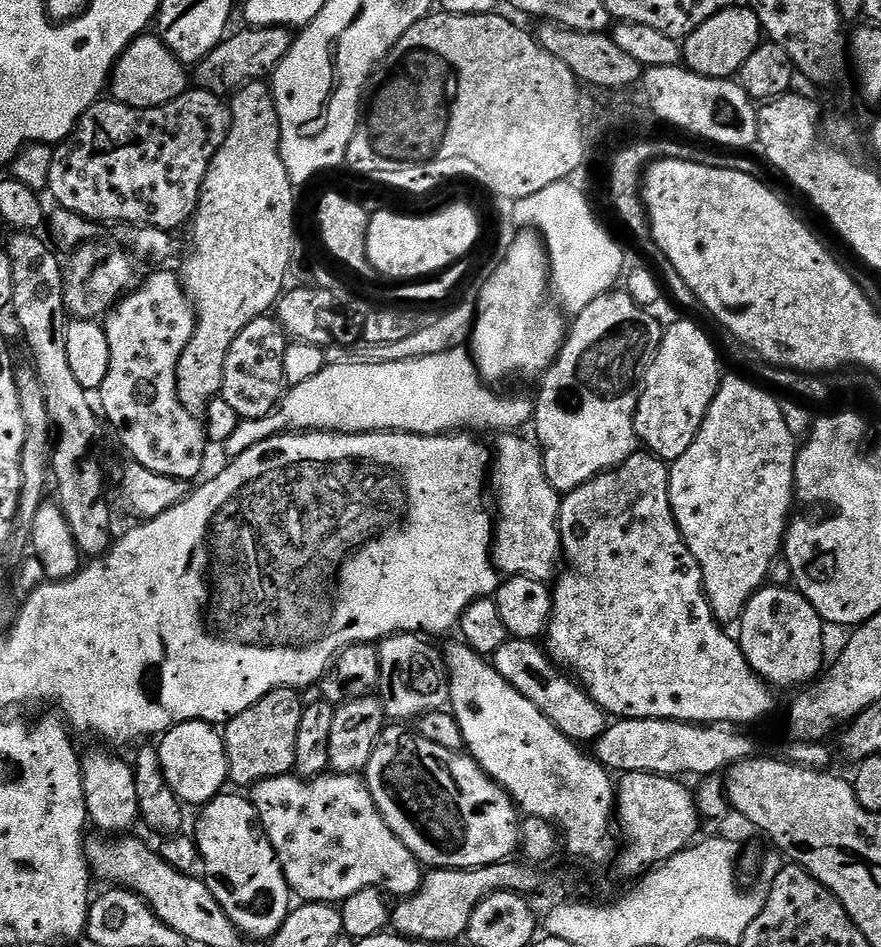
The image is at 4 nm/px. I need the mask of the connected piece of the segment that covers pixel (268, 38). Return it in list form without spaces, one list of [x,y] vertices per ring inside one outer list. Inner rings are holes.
[[[251,26],[245,29],[245,32],[233,31],[220,41],[220,45],[208,57],[195,65],[194,80],[199,87],[207,88],[209,92],[217,94],[235,93],[236,89],[246,84],[263,81],[265,77],[275,72],[282,58],[292,49],[294,36],[289,29]]]

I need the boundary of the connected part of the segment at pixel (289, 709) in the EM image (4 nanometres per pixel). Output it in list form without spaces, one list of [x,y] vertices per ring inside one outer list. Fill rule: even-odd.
[[[276,688],[223,725],[228,778],[233,785],[255,786],[266,778],[289,775],[295,769],[295,746],[306,705],[300,696],[297,689]]]

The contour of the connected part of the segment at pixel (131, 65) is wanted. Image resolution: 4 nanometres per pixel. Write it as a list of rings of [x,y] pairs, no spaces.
[[[145,34],[132,41],[117,60],[110,77],[111,99],[119,104],[135,108],[157,108],[163,104],[174,102],[182,93],[189,91],[190,76],[185,65],[165,46],[156,34]]]

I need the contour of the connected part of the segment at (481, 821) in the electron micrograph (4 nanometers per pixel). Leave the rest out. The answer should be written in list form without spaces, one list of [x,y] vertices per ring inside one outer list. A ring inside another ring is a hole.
[[[400,726],[385,727],[366,769],[368,789],[394,834],[416,855],[421,865],[433,868],[489,868],[509,859],[522,840],[522,828],[516,824],[517,809],[512,797],[491,780],[480,765],[464,752],[451,752],[424,736],[404,736]]]

